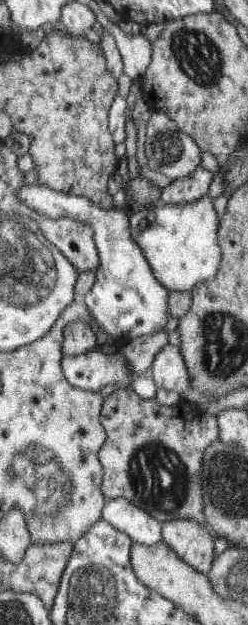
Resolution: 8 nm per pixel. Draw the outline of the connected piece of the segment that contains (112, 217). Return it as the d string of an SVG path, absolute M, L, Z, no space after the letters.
M27 184L18 190L16 195L20 201L24 201L34 211L48 218L69 217L90 223L94 228L94 240L99 250L100 265L95 271L94 285L85 295L85 302L103 332L126 343L141 335L153 334L165 327L170 318L169 291L156 281L146 257L132 239L129 224L131 210L102 209L96 203L88 201L86 197L58 192L46 185Z

